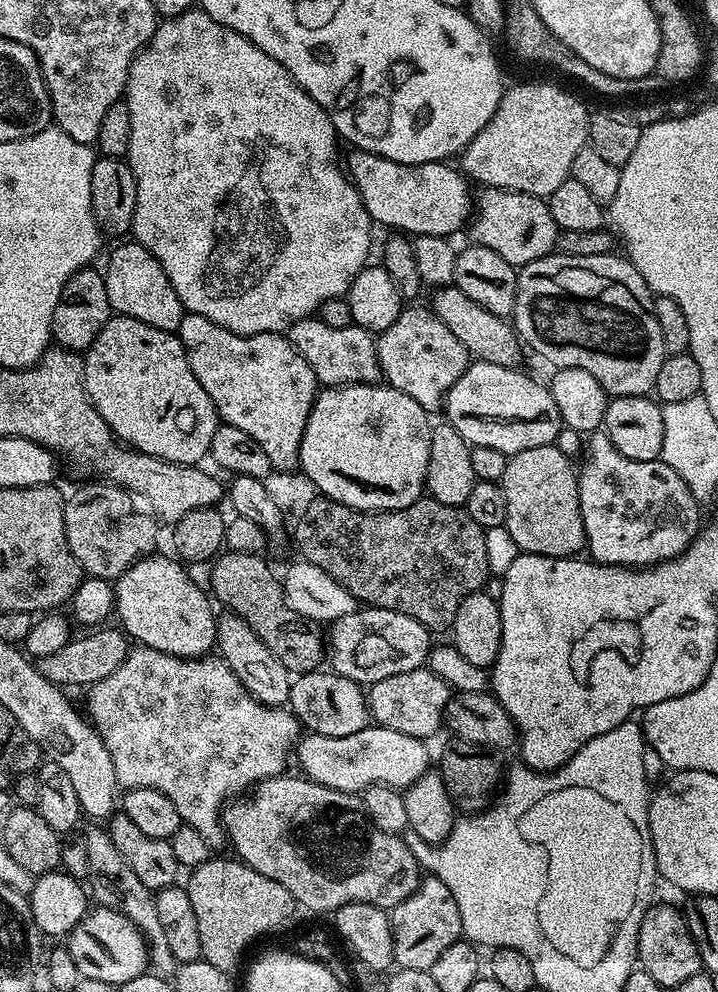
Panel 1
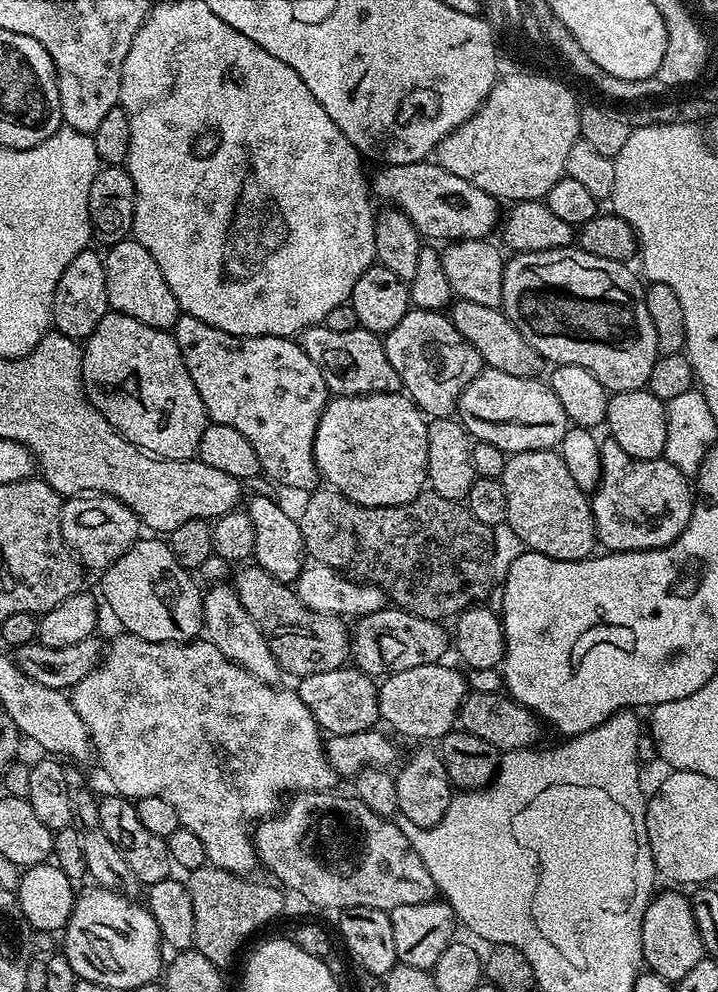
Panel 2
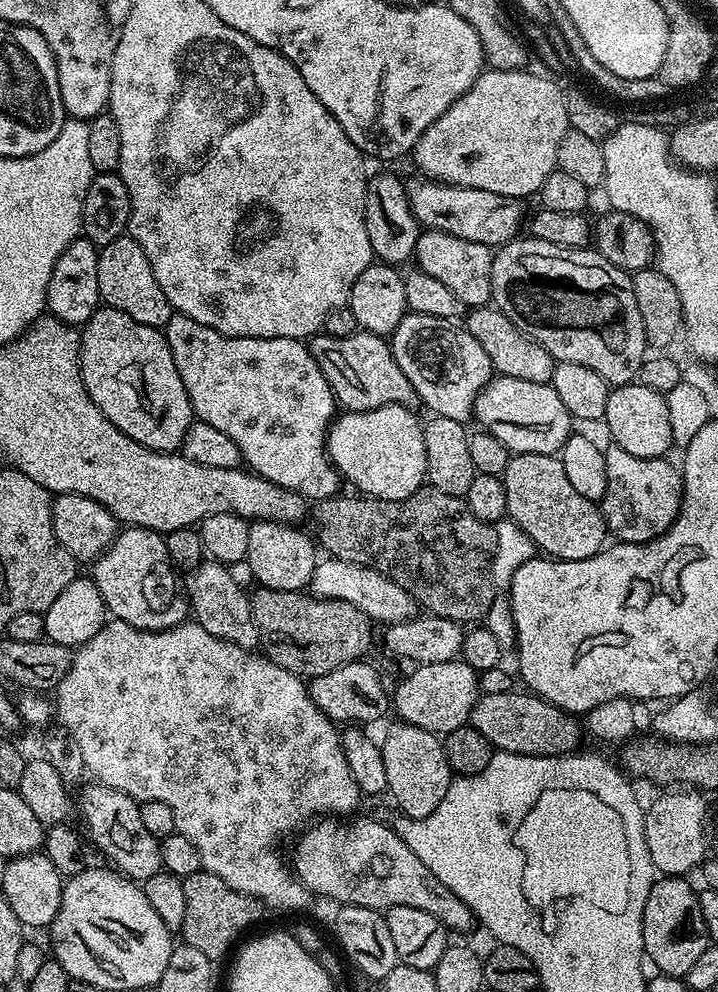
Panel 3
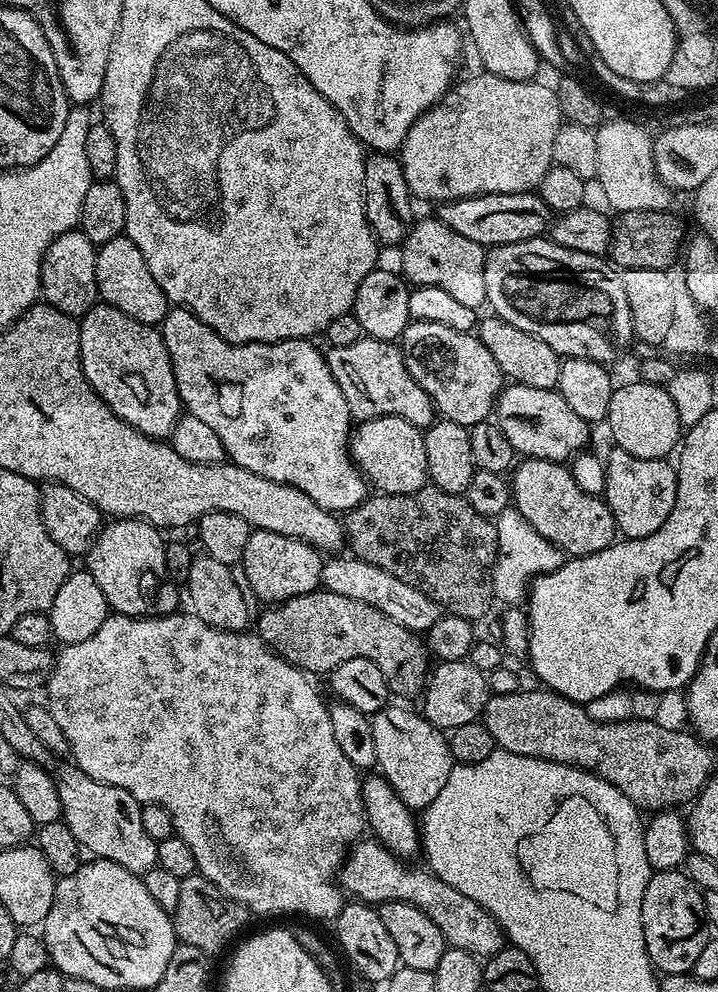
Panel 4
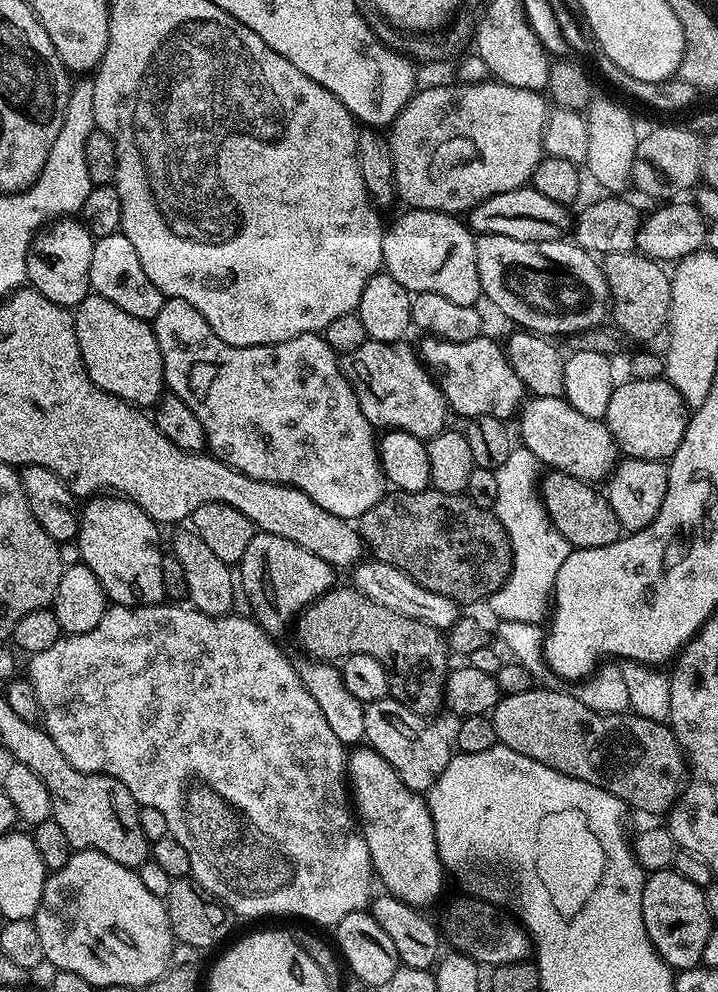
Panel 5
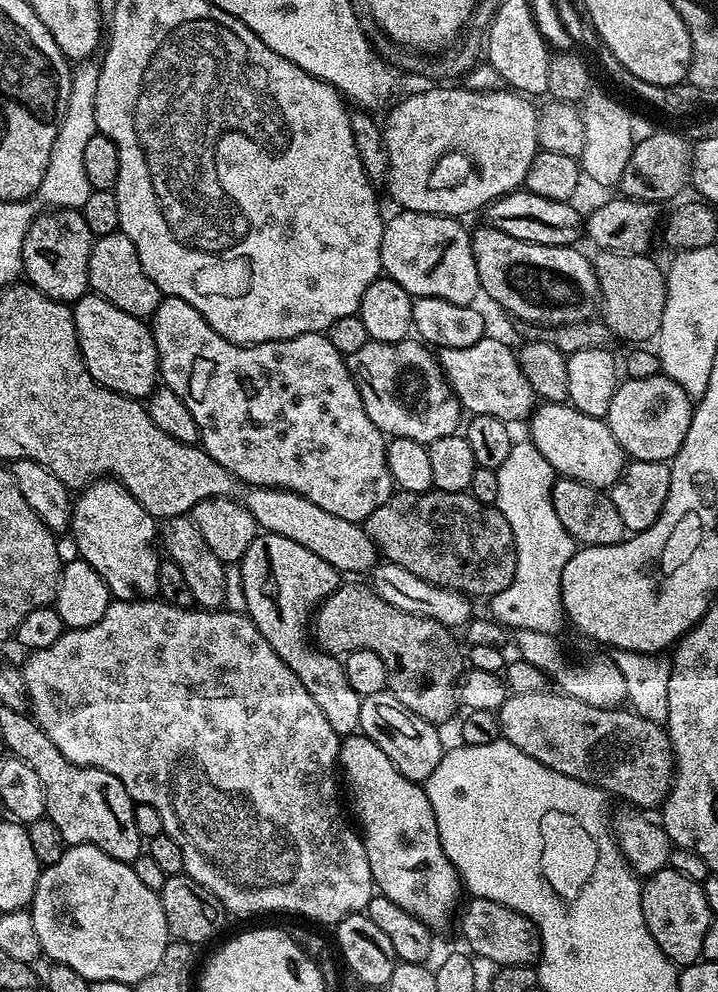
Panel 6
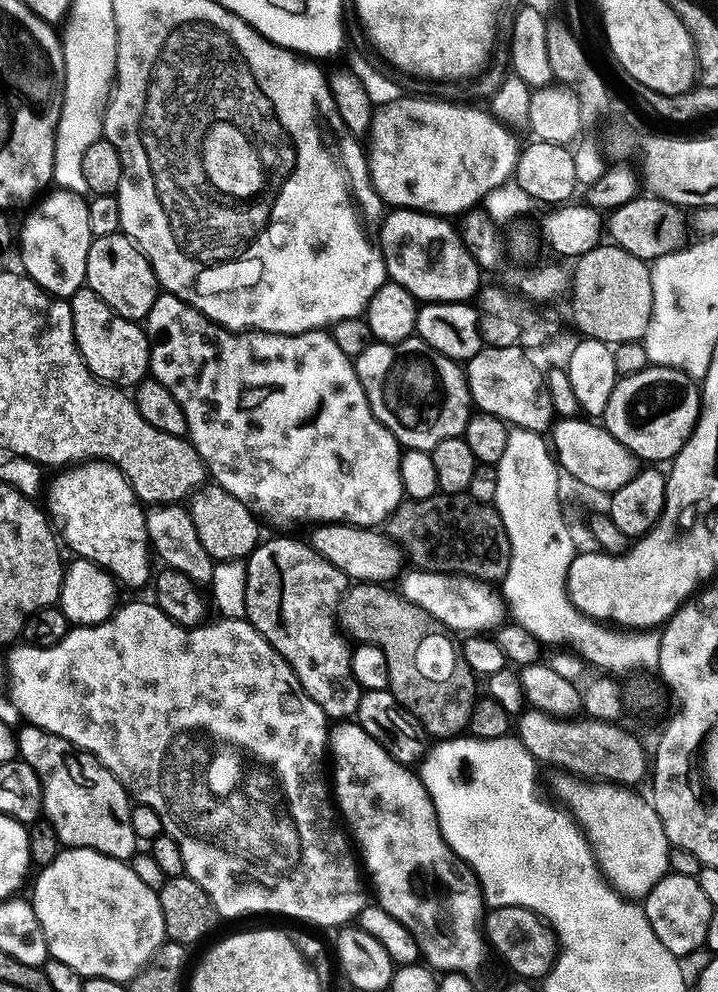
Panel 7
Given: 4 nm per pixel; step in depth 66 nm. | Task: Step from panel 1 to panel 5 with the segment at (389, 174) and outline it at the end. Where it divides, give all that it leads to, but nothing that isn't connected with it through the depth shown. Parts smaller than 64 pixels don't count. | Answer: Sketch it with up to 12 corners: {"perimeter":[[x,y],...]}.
{"perimeter":[[525,186],[467,213],[476,234],[518,242],[559,240],[565,205]]}

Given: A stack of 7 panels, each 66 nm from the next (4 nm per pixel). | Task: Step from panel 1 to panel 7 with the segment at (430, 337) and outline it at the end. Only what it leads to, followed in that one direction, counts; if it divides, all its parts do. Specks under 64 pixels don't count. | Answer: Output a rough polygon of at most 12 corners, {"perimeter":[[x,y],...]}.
{"perimeter":[[523,347],[466,362],[479,411],[544,434],[554,420],[545,375]]}

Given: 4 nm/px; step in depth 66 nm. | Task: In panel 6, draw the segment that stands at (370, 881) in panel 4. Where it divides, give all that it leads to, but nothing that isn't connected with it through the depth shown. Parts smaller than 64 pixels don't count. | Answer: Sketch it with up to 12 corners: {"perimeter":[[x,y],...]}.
{"perimeter":[[469,899],[460,932],[473,957],[535,965],[540,936],[521,912]]}

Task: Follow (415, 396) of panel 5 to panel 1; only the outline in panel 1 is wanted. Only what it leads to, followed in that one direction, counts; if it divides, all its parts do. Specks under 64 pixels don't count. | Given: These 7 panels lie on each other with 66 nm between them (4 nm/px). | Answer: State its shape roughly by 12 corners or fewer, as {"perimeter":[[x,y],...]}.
{"perimeter":[[311,315],[286,335],[321,385],[381,379],[373,333]]}

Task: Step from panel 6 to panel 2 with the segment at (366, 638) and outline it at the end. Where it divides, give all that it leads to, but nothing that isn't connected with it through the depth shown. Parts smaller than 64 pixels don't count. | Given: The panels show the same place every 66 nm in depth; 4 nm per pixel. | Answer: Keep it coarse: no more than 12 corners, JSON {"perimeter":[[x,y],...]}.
{"perimeter":[[254,562],[236,572],[246,614],[281,673],[345,667],[345,617],[310,610]]}

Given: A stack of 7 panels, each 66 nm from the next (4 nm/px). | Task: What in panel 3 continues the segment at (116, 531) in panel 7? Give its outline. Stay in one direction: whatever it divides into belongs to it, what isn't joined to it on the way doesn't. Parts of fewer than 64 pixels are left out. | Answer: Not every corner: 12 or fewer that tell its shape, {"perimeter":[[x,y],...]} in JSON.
{"perimeter":[[125,527],[90,578],[115,619],[189,619],[161,533]]}

